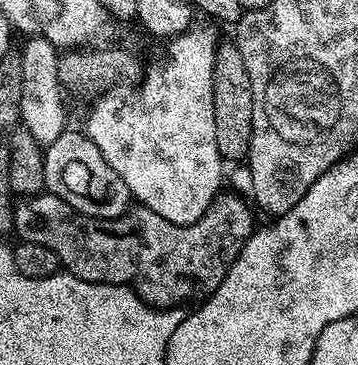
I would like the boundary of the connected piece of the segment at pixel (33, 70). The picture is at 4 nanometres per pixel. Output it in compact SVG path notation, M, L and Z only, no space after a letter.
M31 35L24 40L24 46L20 48L21 64L22 64L22 101L21 106L21 125L23 129L32 134L34 140L47 148L62 134L64 129L67 129L66 108L64 106L63 87L60 85L60 77L58 76L58 60L59 49L50 44L48 40L40 35Z

